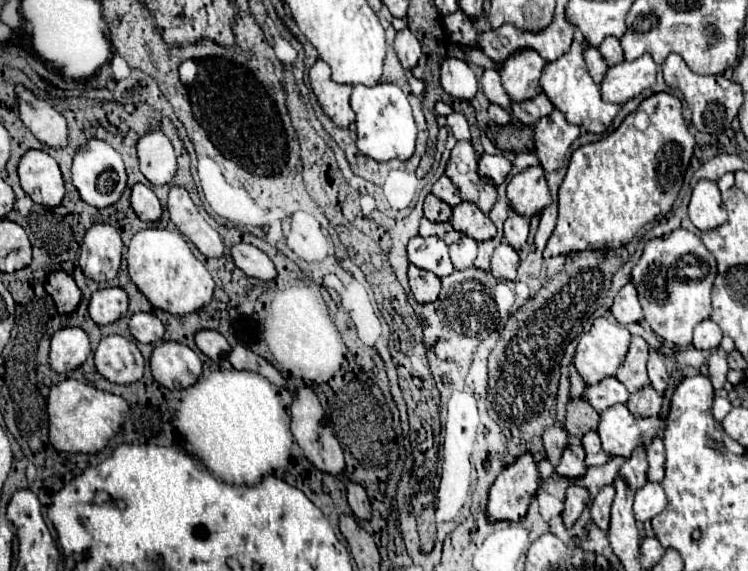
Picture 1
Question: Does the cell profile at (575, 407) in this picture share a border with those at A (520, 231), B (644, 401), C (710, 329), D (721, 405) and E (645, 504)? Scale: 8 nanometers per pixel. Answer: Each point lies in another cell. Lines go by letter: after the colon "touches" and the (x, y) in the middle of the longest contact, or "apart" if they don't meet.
A: apart
B: apart
C: apart
D: apart
E: apart

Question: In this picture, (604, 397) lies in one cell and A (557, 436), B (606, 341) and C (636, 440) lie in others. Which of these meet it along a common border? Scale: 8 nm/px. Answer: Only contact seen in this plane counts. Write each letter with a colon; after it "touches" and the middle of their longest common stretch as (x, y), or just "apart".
A: apart
B: touches (601, 381)
C: touches (612, 406)

